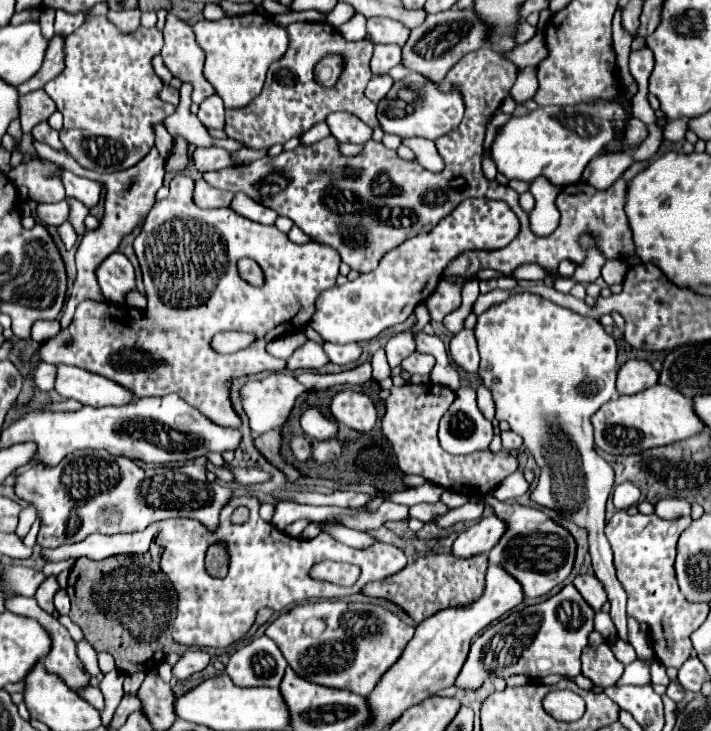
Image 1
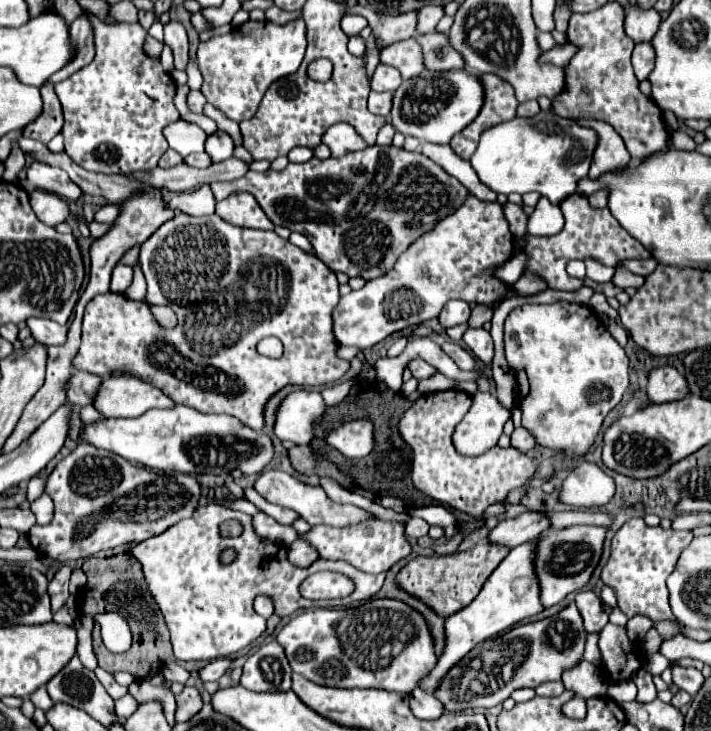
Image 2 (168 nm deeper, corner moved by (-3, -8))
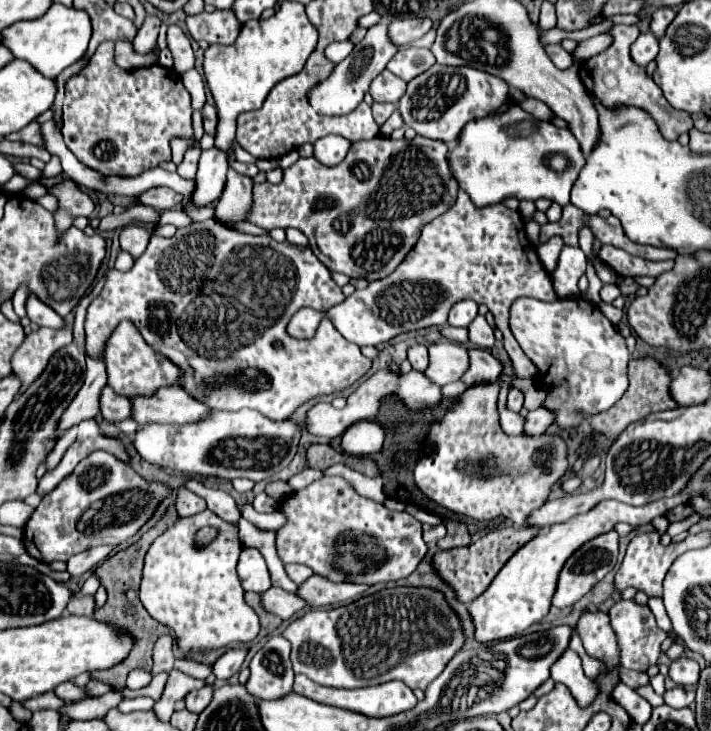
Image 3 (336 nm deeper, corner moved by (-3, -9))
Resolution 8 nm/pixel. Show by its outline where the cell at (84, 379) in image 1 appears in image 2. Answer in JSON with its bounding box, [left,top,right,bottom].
[93,376,175,418]

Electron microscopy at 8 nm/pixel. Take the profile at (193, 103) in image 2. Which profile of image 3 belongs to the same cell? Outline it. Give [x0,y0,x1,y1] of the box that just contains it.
[203,103,217,135]

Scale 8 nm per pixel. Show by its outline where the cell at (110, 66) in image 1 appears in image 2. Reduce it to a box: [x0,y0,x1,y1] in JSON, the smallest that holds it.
[55,12,179,174]

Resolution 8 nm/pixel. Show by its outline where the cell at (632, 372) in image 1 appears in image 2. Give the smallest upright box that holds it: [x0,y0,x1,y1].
[645,366,687,402]

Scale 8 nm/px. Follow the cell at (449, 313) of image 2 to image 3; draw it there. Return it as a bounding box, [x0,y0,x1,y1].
[449,301,479,327]

